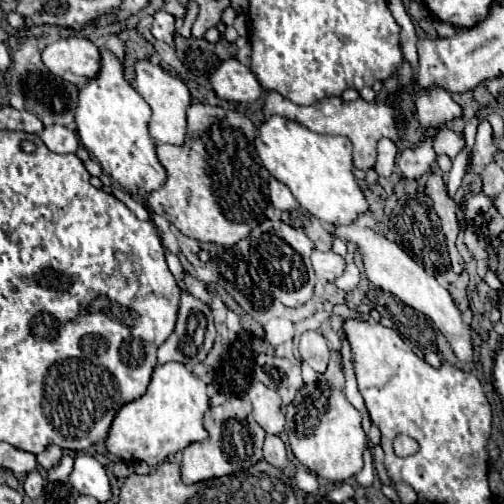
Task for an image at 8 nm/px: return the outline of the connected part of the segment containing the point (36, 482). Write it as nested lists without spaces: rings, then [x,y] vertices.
[[[33,471],[33,473],[27,475],[23,489],[25,489],[25,493],[27,493],[31,499],[37,499],[37,497],[43,493],[43,483],[45,483],[43,477],[41,477],[37,471]]]

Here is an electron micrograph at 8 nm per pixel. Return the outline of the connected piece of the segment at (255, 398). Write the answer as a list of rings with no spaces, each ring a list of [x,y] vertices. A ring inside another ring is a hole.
[[[255,381],[249,387],[247,395],[249,395],[249,401],[253,405],[255,421],[269,435],[279,435],[285,427],[285,413],[283,413],[283,403],[281,403],[279,395],[259,381]]]

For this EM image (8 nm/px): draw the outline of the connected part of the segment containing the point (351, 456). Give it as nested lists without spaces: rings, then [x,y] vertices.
[[[323,379],[313,385],[305,385],[295,397],[295,431],[289,433],[289,445],[293,455],[307,469],[327,481],[341,483],[363,469],[363,451],[367,447],[367,433],[361,425],[361,411],[357,411],[343,391],[329,387]]]

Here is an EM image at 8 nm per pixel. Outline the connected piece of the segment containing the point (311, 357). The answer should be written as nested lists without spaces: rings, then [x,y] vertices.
[[[305,331],[299,343],[301,359],[317,373],[325,373],[329,363],[329,341],[317,331]]]

